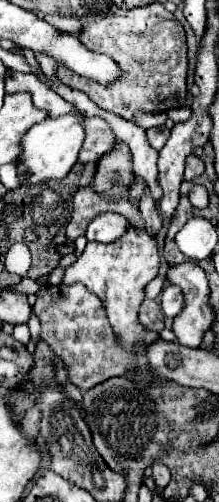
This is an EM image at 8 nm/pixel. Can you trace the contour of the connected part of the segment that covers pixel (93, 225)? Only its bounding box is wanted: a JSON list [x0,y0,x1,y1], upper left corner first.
[87,213,129,243]

